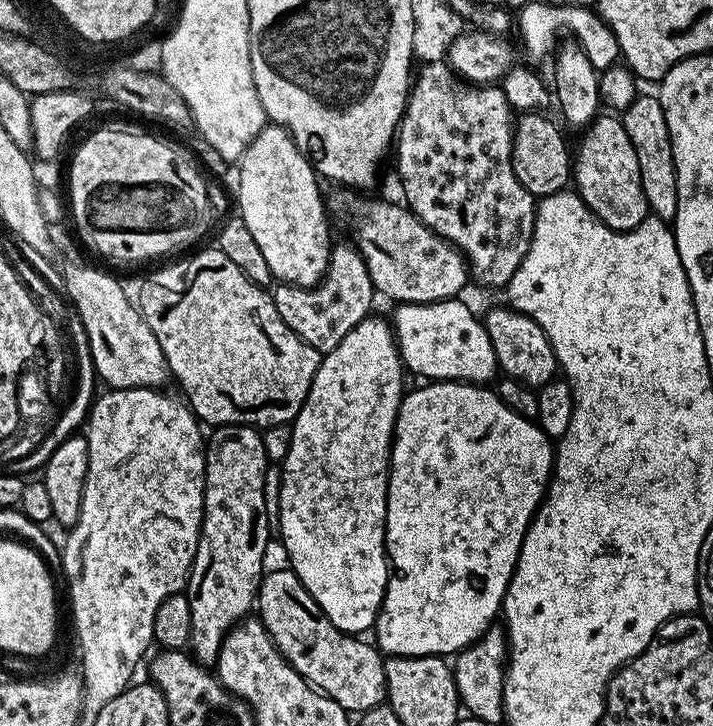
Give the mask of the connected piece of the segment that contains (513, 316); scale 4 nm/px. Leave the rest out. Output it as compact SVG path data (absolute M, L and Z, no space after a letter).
M511 306L492 308L483 313L482 319L486 334L490 334L490 342L494 346L496 363L505 377L525 384L527 388L539 390L542 385L557 379L558 365L556 355L538 322L526 314L516 311Z

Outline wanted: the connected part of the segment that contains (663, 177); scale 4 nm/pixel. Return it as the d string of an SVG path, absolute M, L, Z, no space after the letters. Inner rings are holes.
M637 95L636 99L630 102L630 106L623 109L622 119L626 135L630 137L630 142L634 146L634 155L638 157L638 174L642 174L642 194L646 194L649 213L665 222L675 221L678 210L678 182L674 166L674 150L670 142L670 130L666 126L666 114L659 99L655 95Z

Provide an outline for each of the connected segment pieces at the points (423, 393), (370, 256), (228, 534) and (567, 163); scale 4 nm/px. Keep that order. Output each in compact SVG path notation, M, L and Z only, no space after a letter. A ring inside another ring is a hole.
M459 380L421 384L424 384L421 388L416 388L413 392L411 389L405 395L396 415L396 431L392 438L392 458L388 470L388 513L384 527L384 547L388 549L388 562L395 572L388 577L388 589L380 607L380 616L376 619L374 643L381 653L388 656L448 658L463 648L472 647L486 629L493 627L495 620L492 619L501 615L504 595L516 569L524 535L535 518L544 500L544 493L548 491L548 482L552 479L554 444L535 420L527 420L514 414L514 410L503 404L491 387L466 384Z
M340 186L337 192L327 193L326 208L329 213L352 212L352 228L356 231L354 243L356 251L362 254L370 282L377 293L396 304L433 304L439 300L450 300L461 295L467 284L470 284L468 261L452 244L447 244L438 234L431 232L426 225L403 203L391 204L388 200L356 200L357 193Z
M222 424L211 429L210 435L206 440L204 449L204 520L200 524L200 537L198 538L198 550L194 554L192 572L188 576L188 587L186 595L190 602L190 652L197 664L205 666L215 665L217 658L220 657L220 647L226 638L226 634L234 625L240 623L249 615L248 611L253 611L257 595L260 590L260 582L266 571L264 565L264 555L268 552L268 527L270 521L266 510L266 498L264 497L264 479L270 467L270 461L264 449L264 437L251 424Z
M531 111L517 115L512 130L512 169L514 170L514 178L518 178L518 182L522 182L522 186L526 186L526 190L534 198L549 196L555 192L563 192L569 187L572 180L574 156L570 151L570 144L564 141L564 136L560 133L561 125L559 123L556 125L550 117L544 115L548 114Z

